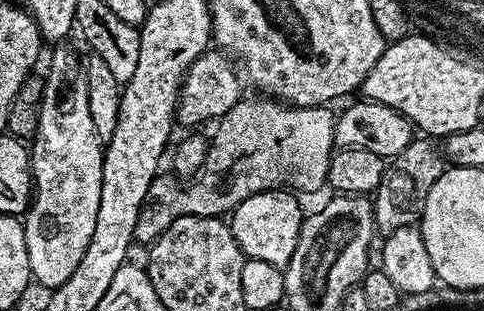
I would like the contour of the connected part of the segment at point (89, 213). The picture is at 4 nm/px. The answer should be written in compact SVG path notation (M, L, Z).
M66 45L53 48L51 75L44 79L38 132L33 137L30 151L32 202L24 215L30 273L33 282L45 289L64 285L64 281L76 273L76 265L80 265L84 253L88 253L92 233L96 233L96 213L100 213L104 143L98 138L96 125L92 125L92 112L88 109L86 67L78 60L76 52L62 46Z

